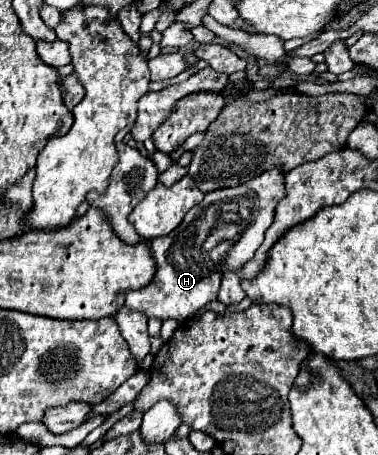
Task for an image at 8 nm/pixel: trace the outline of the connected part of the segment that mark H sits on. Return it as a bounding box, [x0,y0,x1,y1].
[126,166,284,322]

